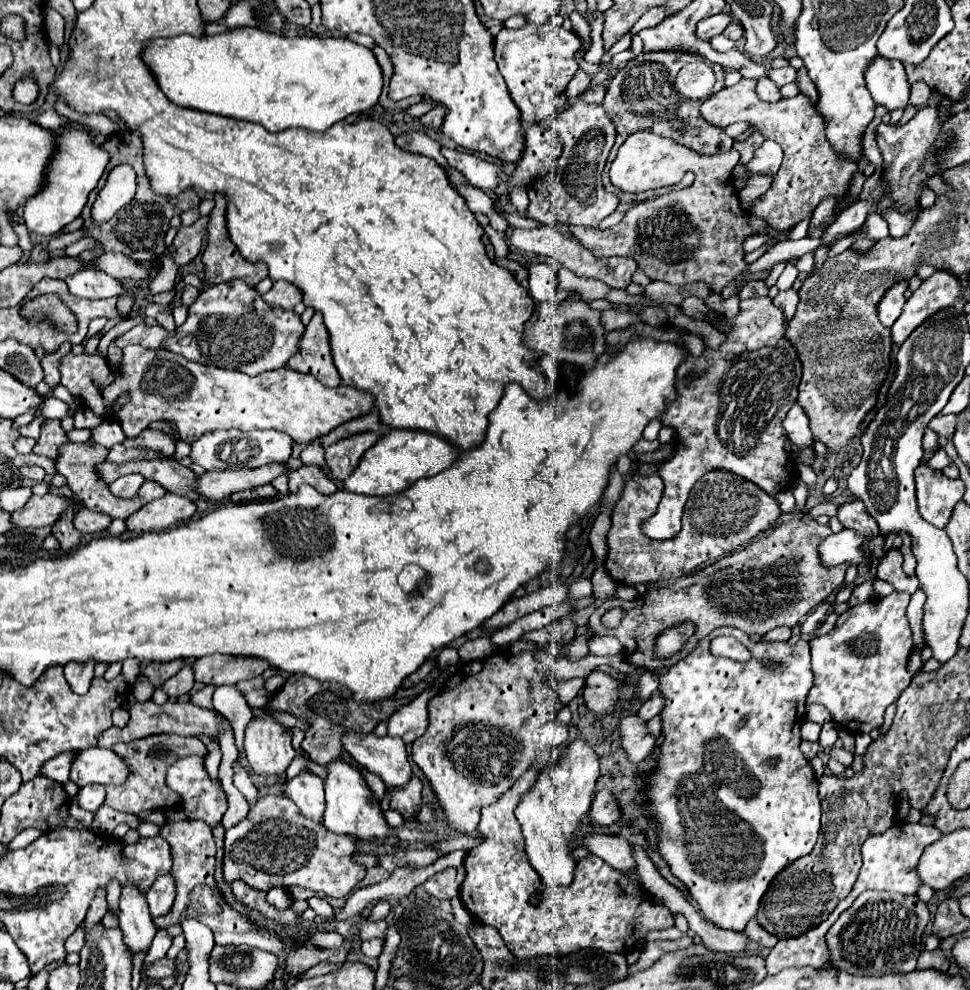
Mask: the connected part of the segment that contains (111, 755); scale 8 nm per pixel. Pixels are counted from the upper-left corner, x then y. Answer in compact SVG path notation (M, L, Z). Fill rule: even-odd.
M89 748L77 754L73 766L71 766L71 780L77 786L85 786L85 784L123 784L127 780L127 776L131 774L129 764L111 748Z

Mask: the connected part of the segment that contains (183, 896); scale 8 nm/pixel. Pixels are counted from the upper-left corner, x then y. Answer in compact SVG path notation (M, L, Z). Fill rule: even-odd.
M181 820L181 822L167 822L161 826L161 836L165 840L169 840L171 848L173 848L173 856L175 856L175 864L173 864L173 874L177 880L177 898L173 902L173 908L169 910L169 914L155 918L155 926L157 928L167 928L173 924L181 924L187 916L191 916L189 912L189 892L195 884L207 884L208 886L217 886L215 880L215 840L213 840L213 832L211 826L205 820Z

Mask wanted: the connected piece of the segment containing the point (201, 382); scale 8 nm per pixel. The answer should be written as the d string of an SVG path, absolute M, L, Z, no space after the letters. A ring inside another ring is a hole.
M127 346L123 348L123 366L121 372L113 372L103 356L95 354L67 354L59 366L61 370L61 384L73 394L79 396L85 406L89 406L95 414L103 416L105 412L111 414L123 428L123 432L133 438L141 430L145 430L155 420L173 420L179 430L179 438L185 442L195 442L205 432L215 430L279 430L293 438L297 444L311 444L315 438L325 436L333 428L355 420L359 416L369 414L375 408L375 398L369 392L359 392L357 388L347 388L341 384L339 388L327 388L315 380L311 374L301 374L291 368L281 370L269 370L259 376L247 376L243 372L231 372L223 368L211 368L203 364L195 364L189 360L183 360L183 356L169 352L169 350L153 350L143 346ZM129 390L131 402L123 406L121 410L113 406L115 398Z

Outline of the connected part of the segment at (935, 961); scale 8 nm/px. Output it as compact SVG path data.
M937 948L937 950L933 950L933 952L923 950L923 952L919 954L917 968L939 968L939 970L947 970L947 968L949 968L949 960L945 958L945 954L943 954L941 948Z

